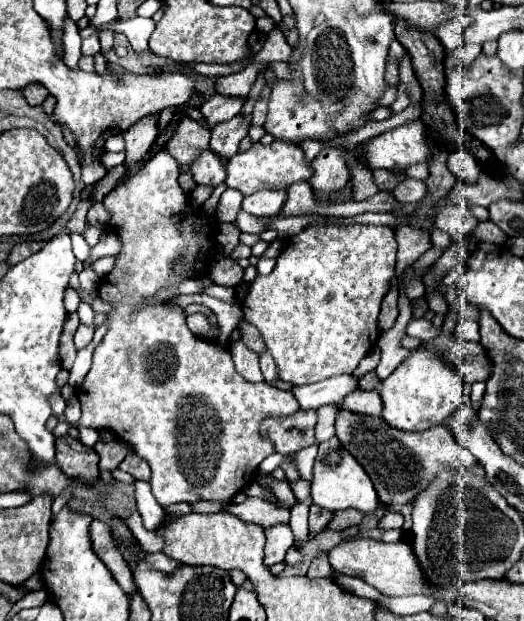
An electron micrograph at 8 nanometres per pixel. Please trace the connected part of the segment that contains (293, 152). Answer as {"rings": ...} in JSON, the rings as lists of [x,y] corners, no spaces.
{"rings":[[[274,140],[270,144],[252,144],[246,152],[238,152],[226,164],[226,186],[240,190],[244,196],[258,192],[260,188],[270,190],[288,190],[296,182],[308,182],[314,174],[312,162],[306,162],[304,150],[300,144],[288,144]]]}

